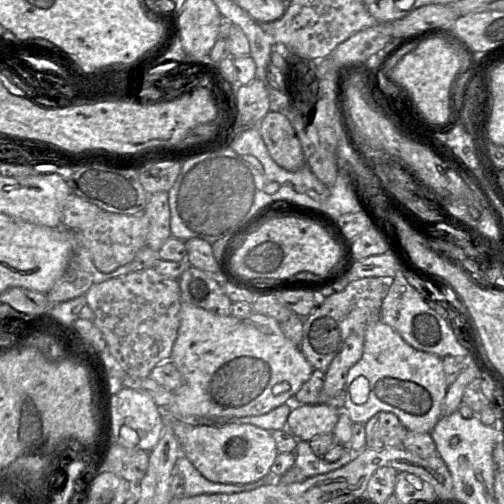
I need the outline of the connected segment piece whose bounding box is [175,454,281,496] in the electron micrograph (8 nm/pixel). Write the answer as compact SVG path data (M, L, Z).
M182 454L176 461L175 472L184 478L186 496L197 496L202 494L229 494L250 491L261 486L280 483L280 475L271 471L263 478L247 484L223 484L215 483L206 479Z

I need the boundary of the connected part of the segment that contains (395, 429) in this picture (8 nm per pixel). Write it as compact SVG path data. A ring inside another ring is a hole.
M380 411L365 423L365 433L367 448L382 449L402 446L407 430L395 414Z

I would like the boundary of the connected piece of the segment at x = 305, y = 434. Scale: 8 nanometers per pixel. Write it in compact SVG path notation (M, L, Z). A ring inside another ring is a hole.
M325 403L294 404L287 419L287 429L297 440L310 441L320 434L332 433L340 412Z

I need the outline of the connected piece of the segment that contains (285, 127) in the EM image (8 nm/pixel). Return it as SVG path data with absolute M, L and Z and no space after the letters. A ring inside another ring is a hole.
M269 111L258 127L270 156L280 167L297 171L305 166L303 150L286 114Z

